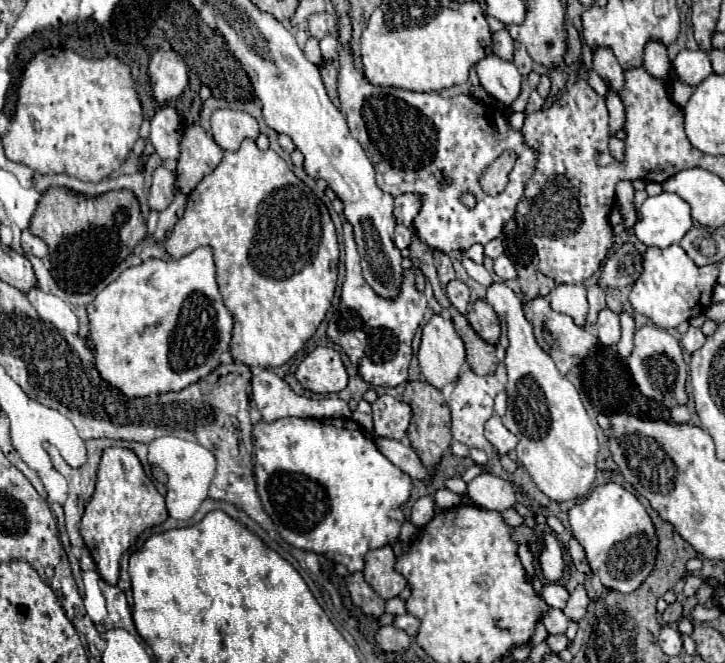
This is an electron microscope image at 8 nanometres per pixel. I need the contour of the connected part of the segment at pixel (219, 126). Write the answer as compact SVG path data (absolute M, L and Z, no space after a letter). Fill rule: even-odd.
M218 109L212 115L214 141L226 151L236 151L244 137L256 139L258 133L258 121L244 111Z

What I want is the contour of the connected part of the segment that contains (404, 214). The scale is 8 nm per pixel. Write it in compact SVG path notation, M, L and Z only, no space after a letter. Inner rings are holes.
M404 193L404 195L396 197L394 217L398 223L404 223L406 227L410 227L414 217L418 215L420 207L422 207L422 197L418 193Z

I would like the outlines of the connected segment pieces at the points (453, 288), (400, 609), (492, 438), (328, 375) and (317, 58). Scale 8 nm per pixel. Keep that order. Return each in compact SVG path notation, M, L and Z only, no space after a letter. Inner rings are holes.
M458 279L450 281L450 283L446 285L446 297L450 299L450 303L452 303L462 315L466 315L468 305L470 305L470 291L468 291L466 283L462 283L462 281L458 281Z
M392 597L386 601L386 613L394 613L394 615L404 615L406 611L406 601L400 597Z
M492 415L486 421L486 439L496 447L498 455L504 455L504 453L516 449L516 443L518 443L518 437L504 427L500 415Z
M332 347L314 349L296 371L298 381L314 393L336 393L348 385L342 355Z
M310 37L306 41L306 47L304 47L304 55L308 61L312 61L314 65L320 65L322 63L322 55L320 55L320 47L318 47L318 41L314 37Z

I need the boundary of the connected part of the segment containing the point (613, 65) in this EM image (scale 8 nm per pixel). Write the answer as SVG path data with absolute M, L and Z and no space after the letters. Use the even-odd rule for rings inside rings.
M600 47L594 51L592 55L592 69L596 69L596 73L606 81L606 85L612 91L620 91L620 87L624 87L624 73L622 67L618 65L612 49L608 47Z

